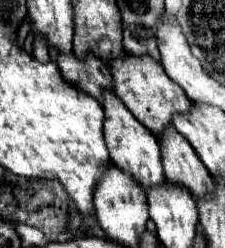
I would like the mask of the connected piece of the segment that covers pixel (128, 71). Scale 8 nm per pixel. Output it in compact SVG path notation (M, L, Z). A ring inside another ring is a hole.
M128 55L128 61L116 61L116 65L112 65L112 75L116 77L116 95L120 101L156 137L160 137L162 131L172 125L174 115L184 115L190 111L190 99L184 95L182 87L176 85L164 73L162 65L156 65L156 61L152 61L152 57Z

